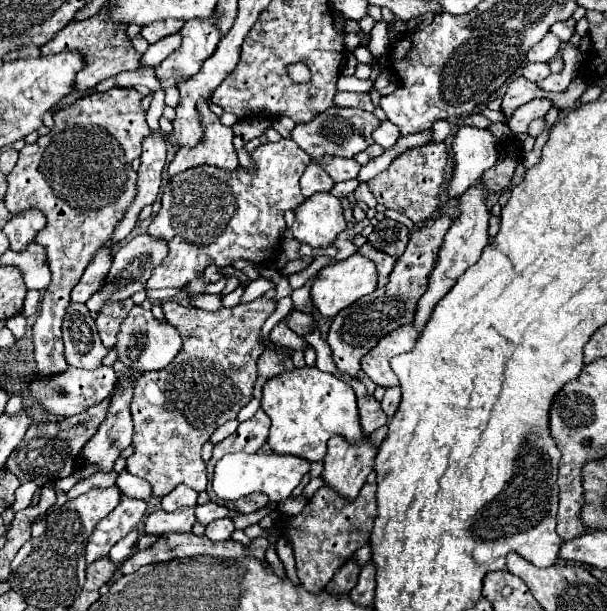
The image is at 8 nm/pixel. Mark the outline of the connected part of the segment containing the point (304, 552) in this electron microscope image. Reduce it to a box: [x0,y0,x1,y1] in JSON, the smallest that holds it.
[278,484,376,592]

